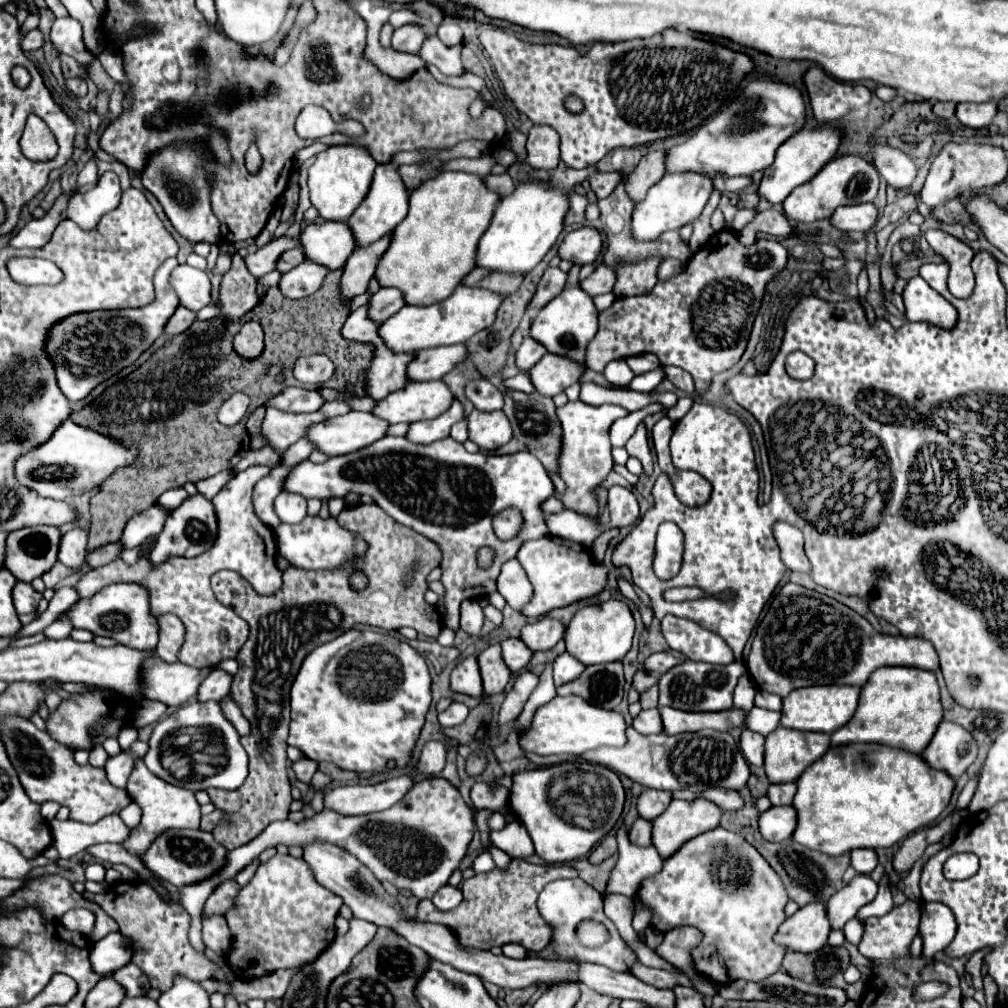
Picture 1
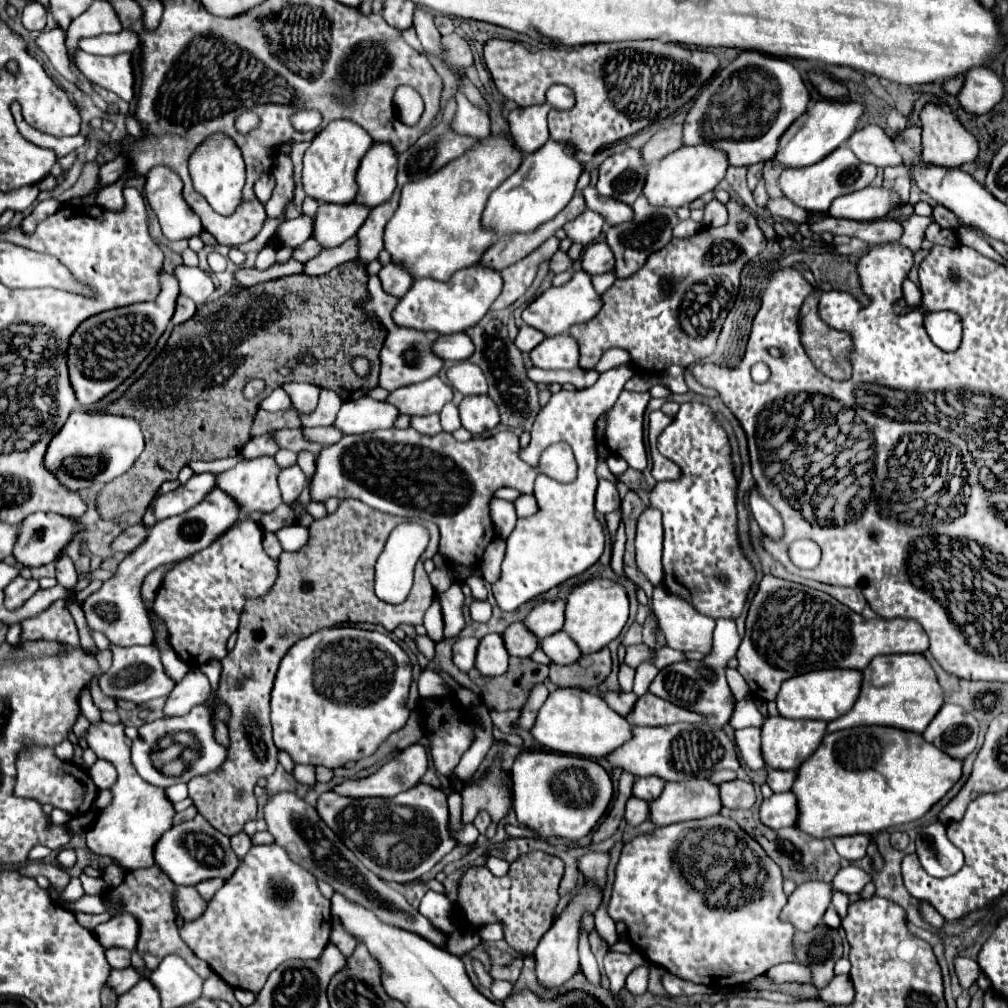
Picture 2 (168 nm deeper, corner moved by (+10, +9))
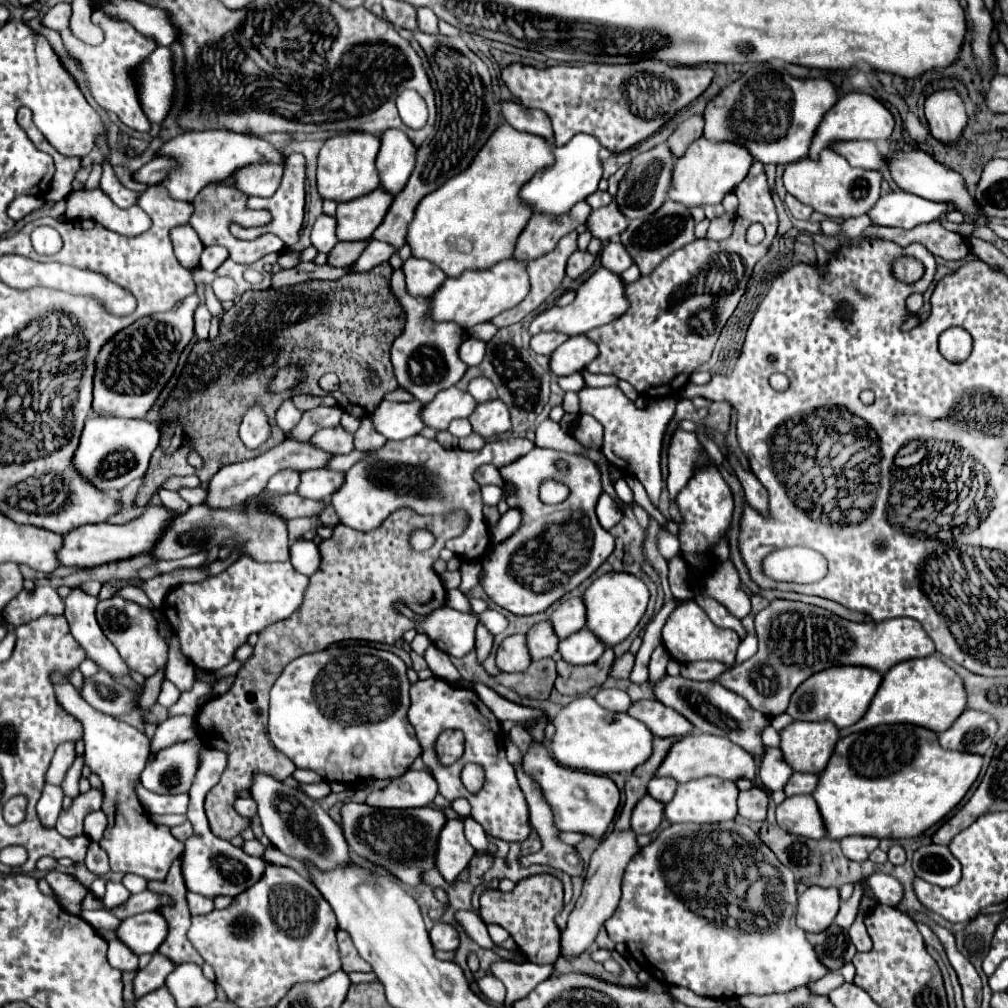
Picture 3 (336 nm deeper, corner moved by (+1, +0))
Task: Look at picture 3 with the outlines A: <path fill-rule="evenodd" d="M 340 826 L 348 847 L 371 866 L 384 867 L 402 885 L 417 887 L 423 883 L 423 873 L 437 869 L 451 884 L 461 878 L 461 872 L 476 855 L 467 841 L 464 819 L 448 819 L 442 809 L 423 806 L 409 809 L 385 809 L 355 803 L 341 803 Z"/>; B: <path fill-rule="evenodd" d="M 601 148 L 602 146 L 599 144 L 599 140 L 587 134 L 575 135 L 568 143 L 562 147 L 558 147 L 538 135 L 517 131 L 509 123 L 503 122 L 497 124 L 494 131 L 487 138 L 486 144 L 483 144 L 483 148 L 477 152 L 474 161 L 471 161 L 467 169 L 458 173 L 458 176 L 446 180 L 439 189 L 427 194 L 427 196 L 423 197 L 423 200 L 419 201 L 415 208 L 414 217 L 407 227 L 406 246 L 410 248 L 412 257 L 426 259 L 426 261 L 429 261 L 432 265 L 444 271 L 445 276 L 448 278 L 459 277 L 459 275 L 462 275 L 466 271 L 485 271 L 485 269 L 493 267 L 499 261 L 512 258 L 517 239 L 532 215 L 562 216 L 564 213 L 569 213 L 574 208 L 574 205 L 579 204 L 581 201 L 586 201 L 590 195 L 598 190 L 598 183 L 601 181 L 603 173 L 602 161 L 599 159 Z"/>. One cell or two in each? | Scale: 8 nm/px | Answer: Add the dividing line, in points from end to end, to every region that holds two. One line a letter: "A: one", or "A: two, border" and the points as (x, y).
A: two, border (447, 820), (438, 835), (437, 868)
B: two, border (554, 146), (551, 150), (551, 163), (541, 168), (518, 191), (519, 200), (533, 214)

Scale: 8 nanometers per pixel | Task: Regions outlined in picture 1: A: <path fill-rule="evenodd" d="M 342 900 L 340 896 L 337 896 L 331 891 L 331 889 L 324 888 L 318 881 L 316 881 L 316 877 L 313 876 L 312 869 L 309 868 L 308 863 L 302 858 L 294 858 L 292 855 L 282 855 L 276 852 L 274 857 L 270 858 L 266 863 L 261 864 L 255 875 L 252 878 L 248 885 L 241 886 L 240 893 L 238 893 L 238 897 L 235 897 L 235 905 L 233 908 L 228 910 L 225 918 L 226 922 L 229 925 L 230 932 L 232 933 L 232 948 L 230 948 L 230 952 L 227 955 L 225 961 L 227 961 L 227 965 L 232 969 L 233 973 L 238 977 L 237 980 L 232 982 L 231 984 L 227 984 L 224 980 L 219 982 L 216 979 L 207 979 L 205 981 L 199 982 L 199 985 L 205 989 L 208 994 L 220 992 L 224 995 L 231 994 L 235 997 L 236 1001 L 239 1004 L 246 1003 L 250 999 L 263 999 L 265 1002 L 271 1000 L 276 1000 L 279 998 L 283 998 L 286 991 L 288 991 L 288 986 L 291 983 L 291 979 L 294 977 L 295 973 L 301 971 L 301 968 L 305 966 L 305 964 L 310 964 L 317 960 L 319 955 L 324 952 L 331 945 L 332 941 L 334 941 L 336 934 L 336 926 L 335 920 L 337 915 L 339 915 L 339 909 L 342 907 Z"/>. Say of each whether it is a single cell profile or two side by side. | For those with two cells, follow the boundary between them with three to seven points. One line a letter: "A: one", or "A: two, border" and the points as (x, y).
A: two, border (304, 964), (277, 968), (255, 979), (237, 980)

